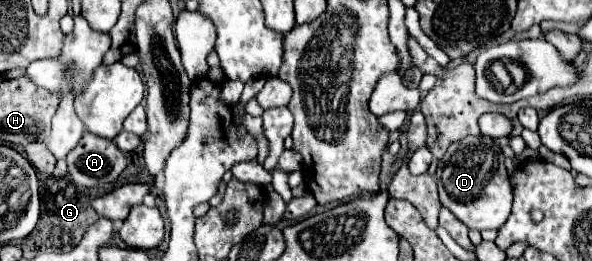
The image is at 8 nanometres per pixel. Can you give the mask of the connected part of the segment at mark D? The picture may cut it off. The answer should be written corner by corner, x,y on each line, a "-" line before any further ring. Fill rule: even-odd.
466,136
460,142
452,142
438,162
436,170
440,202
468,228
488,230
500,228
512,208
512,186
504,166
504,154
498,142
488,136

